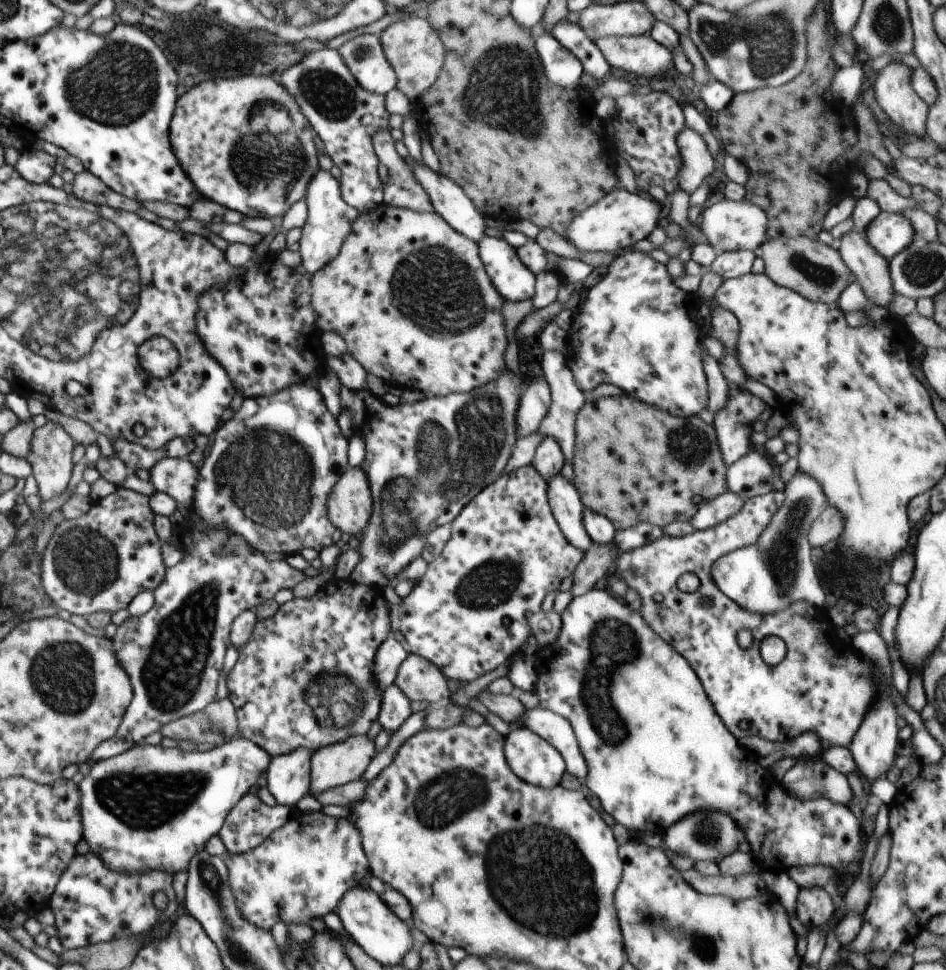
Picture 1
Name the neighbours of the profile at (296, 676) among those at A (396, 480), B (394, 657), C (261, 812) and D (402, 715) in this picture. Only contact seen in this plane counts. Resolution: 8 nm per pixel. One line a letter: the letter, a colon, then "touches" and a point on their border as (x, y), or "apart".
A: touches (363, 584)
B: touches (372, 664)
C: apart
D: touches (380, 705)

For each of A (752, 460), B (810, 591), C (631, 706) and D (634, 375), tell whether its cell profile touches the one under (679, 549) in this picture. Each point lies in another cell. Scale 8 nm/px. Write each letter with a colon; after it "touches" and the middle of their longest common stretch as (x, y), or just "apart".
A: touches (762, 494)
B: touches (751, 545)
C: touches (693, 671)
D: apart

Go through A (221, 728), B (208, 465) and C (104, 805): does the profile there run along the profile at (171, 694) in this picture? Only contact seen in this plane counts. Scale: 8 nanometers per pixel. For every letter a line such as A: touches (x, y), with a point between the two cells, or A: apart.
A: touches (186, 715)
B: touches (215, 528)
C: touches (116, 755)

